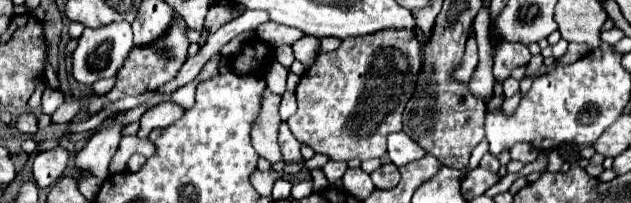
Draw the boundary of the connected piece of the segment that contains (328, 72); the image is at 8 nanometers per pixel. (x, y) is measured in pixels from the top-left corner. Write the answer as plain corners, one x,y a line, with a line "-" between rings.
408,28
348,38
338,50
320,54
298,84
298,110
288,118
294,138
334,162
382,158
388,134
402,130
402,112
416,90
422,58
422,46

